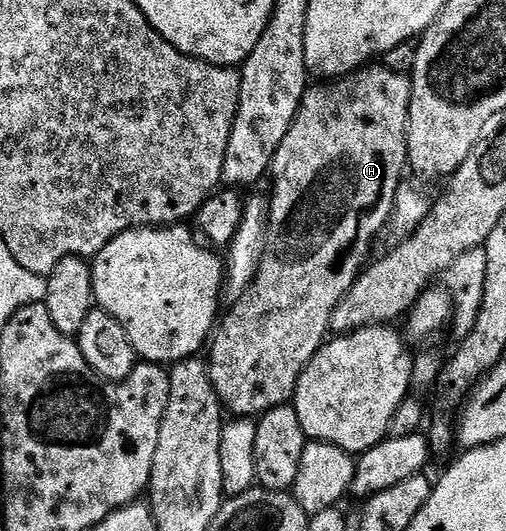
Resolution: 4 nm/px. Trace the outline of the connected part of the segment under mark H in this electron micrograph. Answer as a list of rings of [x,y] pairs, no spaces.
[[[362,67],[355,73],[349,73],[346,77],[325,79],[317,83],[321,85],[310,84],[305,90],[301,106],[287,131],[287,135],[283,135],[283,143],[279,143],[279,151],[275,151],[271,166],[273,194],[267,197],[267,228],[261,264],[257,266],[257,274],[254,275],[252,283],[243,291],[240,299],[228,306],[230,308],[229,314],[226,317],[224,314],[220,318],[215,329],[215,336],[207,349],[210,383],[213,384],[214,391],[217,392],[222,406],[228,412],[230,409],[230,414],[256,418],[258,415],[266,413],[268,409],[274,409],[277,405],[287,405],[292,402],[297,384],[307,367],[307,363],[311,363],[311,359],[330,336],[331,315],[335,315],[335,307],[339,307],[339,299],[343,299],[343,295],[347,295],[347,291],[353,286],[357,276],[361,274],[362,269],[366,268],[367,262],[370,260],[369,252],[373,249],[373,240],[390,224],[393,204],[397,201],[397,190],[403,185],[401,176],[407,173],[409,159],[407,155],[407,127],[409,126],[409,104],[411,103],[413,82],[410,74],[396,73],[384,67],[373,68]]]

